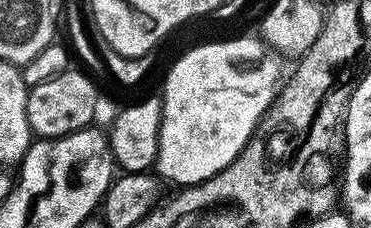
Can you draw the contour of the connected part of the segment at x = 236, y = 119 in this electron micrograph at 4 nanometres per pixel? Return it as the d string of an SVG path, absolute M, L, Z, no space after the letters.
M240 37L237 41L212 41L209 45L200 45L197 49L192 49L172 70L168 73L168 78L164 81L164 93L162 92L162 100L164 102L164 118L162 119L162 127L160 128L160 150L158 151L158 159L154 166L155 172L159 174L165 182L173 181L176 187L187 187L189 185L201 185L210 179L214 179L222 171L230 168L239 157L244 154L244 149L250 144L252 137L257 136L258 130L264 118L271 112L273 105L279 99L280 93L283 91L290 78L290 67L283 56L277 53L267 41L256 37Z

